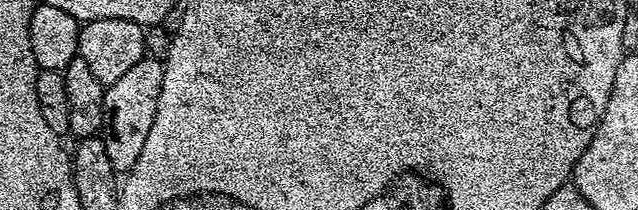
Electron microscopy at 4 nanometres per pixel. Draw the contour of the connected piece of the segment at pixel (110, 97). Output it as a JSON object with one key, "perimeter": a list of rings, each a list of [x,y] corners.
{"perimeter":[[[145,58],[138,62],[138,66],[133,66],[118,82],[107,85],[104,89],[104,127],[102,129],[102,139],[106,146],[106,155],[110,158],[112,167],[117,173],[127,173],[128,169],[138,162],[138,154],[142,154],[142,145],[150,135],[150,126],[154,126],[154,114],[158,110],[158,94],[162,86],[162,74],[164,73],[163,63],[159,59],[151,60]]]}

